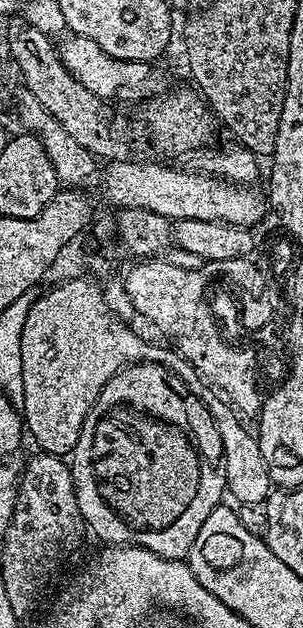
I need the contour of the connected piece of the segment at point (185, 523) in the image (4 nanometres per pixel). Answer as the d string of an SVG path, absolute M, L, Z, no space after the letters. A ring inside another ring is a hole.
M131 363L126 367L119 370L115 376L109 379L109 383L105 383L105 387L101 391L101 395L93 403L93 407L89 411L89 415L85 419L85 427L81 427L81 439L77 439L77 447L69 455L69 464L71 467L71 478L75 484L75 494L77 495L77 507L81 507L81 515L83 516L83 521L86 523L88 530L92 534L96 533L101 540L107 541L103 543L110 543L115 547L134 547L137 549L147 549L150 553L155 553L158 557L163 557L166 561L183 561L184 558L190 554L193 543L197 539L197 531L201 531L201 523L205 523L205 519L209 519L209 515L212 511L220 505L225 497L225 486L227 483L227 477L223 473L223 448L221 447L221 435L217 431L215 426L215 420L211 418L210 408L204 407L203 409L199 404L201 404L200 398L196 396L194 392L187 391L187 394L178 393L173 386L167 382L167 377L169 378L168 370L164 369L163 366L154 363Z

